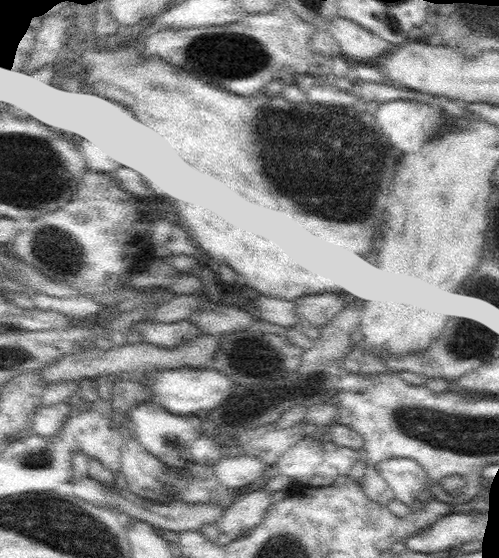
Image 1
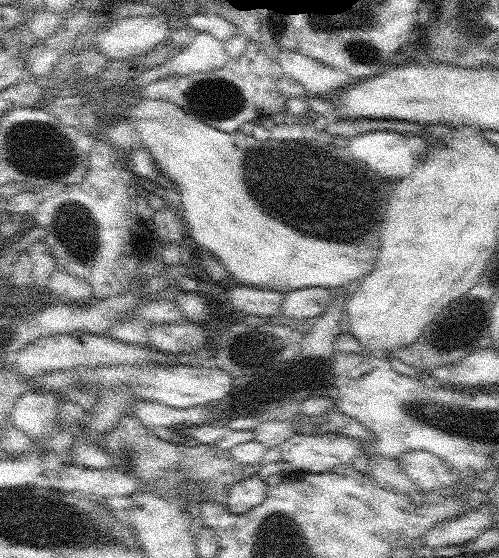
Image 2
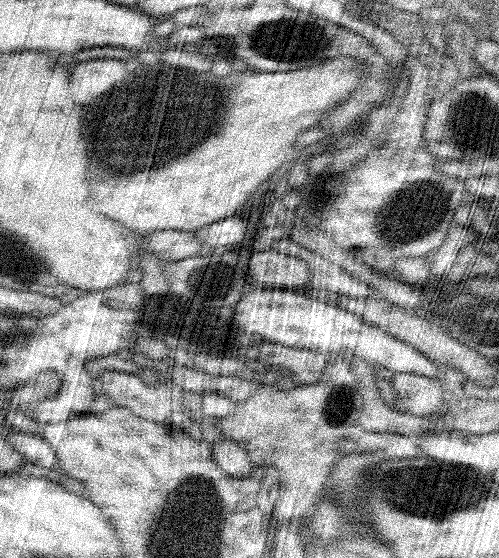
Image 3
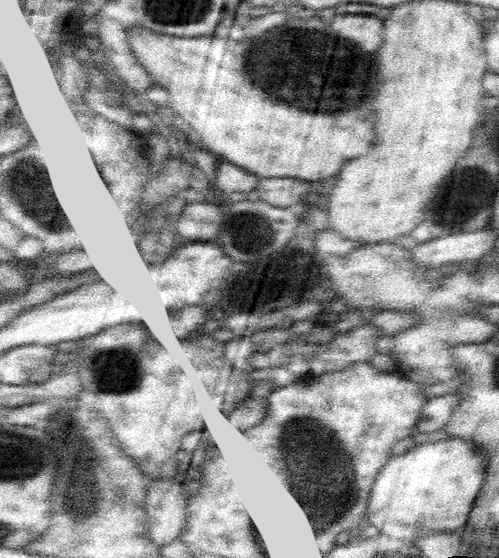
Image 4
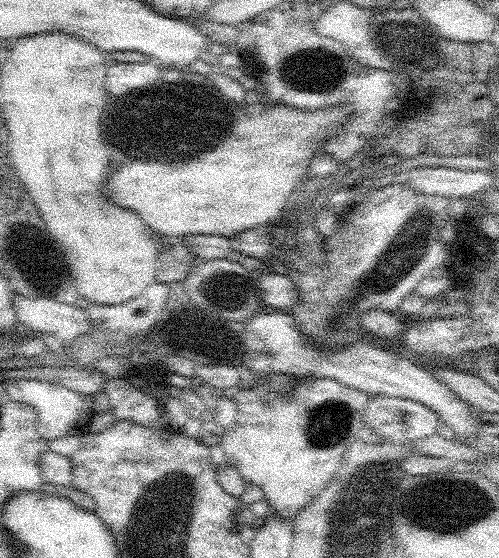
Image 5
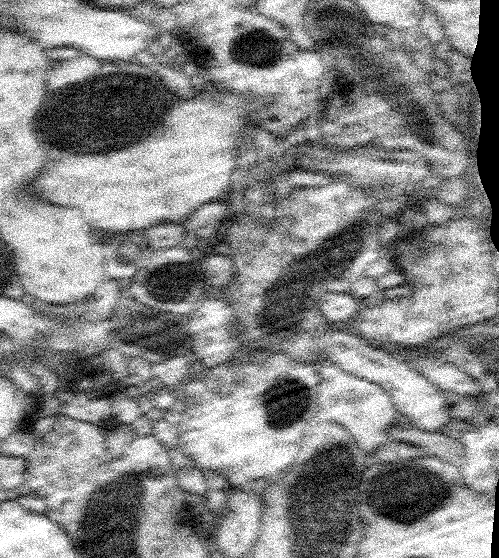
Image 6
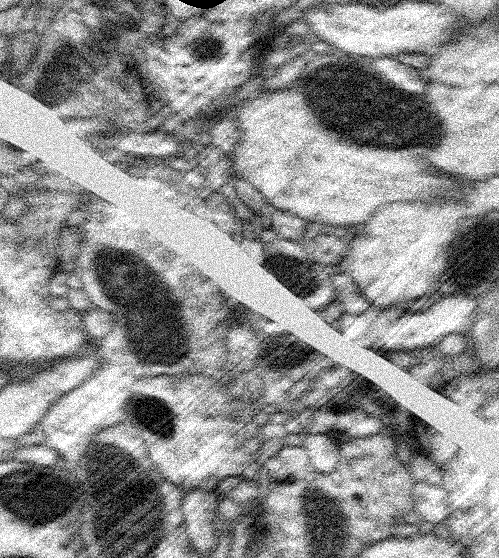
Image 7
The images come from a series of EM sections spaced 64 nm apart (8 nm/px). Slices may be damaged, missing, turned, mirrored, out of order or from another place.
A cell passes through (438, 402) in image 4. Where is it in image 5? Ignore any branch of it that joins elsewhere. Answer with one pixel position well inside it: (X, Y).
(56, 471)

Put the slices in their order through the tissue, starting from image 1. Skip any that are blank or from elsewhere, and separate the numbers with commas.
1, 2, 3, 4, 5, 6, 7

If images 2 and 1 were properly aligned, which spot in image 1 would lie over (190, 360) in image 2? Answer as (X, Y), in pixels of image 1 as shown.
(188, 359)

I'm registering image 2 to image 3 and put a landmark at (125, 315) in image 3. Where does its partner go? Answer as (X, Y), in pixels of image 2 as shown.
(345, 381)

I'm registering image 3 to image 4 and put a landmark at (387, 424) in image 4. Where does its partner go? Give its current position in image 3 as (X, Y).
(100, 473)

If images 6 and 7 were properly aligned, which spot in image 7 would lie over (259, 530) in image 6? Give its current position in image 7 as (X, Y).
(185, 538)

